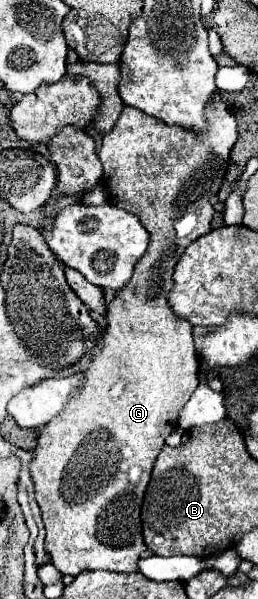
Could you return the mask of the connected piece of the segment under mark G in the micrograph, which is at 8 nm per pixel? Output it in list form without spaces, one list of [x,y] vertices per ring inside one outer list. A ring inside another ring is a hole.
[[[215,97],[215,103],[209,101],[205,107],[205,119],[207,119],[207,133],[205,135],[195,135],[189,133],[181,127],[169,127],[163,121],[157,121],[155,117],[147,117],[143,111],[135,109],[135,107],[125,107],[121,117],[117,119],[117,123],[113,125],[113,129],[103,135],[103,145],[99,149],[99,159],[103,163],[103,185],[109,189],[109,201],[133,215],[139,217],[139,221],[143,223],[143,227],[149,231],[149,249],[145,253],[145,257],[141,257],[141,261],[135,265],[133,277],[129,281],[129,285],[125,285],[125,289],[121,289],[117,293],[117,297],[107,305],[107,331],[103,337],[103,349],[97,357],[93,357],[93,361],[89,363],[89,369],[85,371],[85,385],[83,389],[77,393],[77,397],[73,397],[69,401],[69,405],[49,423],[39,431],[39,439],[37,439],[37,447],[33,449],[33,459],[29,463],[29,473],[35,485],[35,501],[39,503],[41,509],[41,517],[43,517],[43,525],[47,529],[47,537],[45,537],[45,551],[51,557],[51,563],[63,573],[63,575],[77,575],[81,571],[87,569],[107,569],[107,571],[117,571],[117,573],[129,573],[129,571],[137,571],[137,559],[141,557],[141,553],[145,551],[145,543],[141,537],[141,521],[139,521],[139,513],[141,513],[141,503],[143,503],[143,493],[147,489],[147,483],[151,479],[151,469],[153,463],[157,459],[157,455],[161,453],[167,435],[171,435],[175,431],[177,417],[179,417],[179,409],[189,401],[189,397],[193,395],[193,391],[199,385],[197,379],[197,371],[199,371],[199,363],[197,363],[197,355],[195,355],[195,345],[193,345],[193,335],[191,329],[193,325],[183,319],[177,317],[173,313],[173,309],[167,303],[167,295],[173,289],[173,269],[177,265],[177,261],[181,259],[181,255],[185,253],[187,245],[193,243],[197,237],[205,235],[211,231],[211,219],[213,219],[213,205],[211,199],[215,199],[215,195],[219,193],[221,181],[223,181],[223,173],[225,167],[229,163],[229,151],[237,141],[237,121],[235,117],[227,111],[227,105],[221,97]]]

